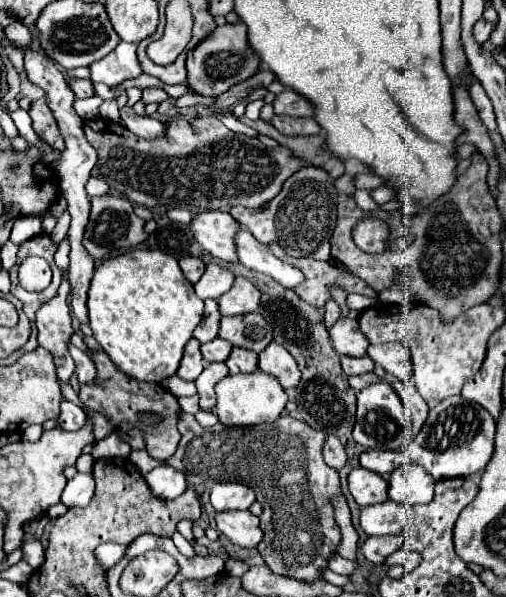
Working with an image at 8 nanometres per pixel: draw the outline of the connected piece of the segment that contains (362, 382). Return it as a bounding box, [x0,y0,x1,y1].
[349,372,379,392]

